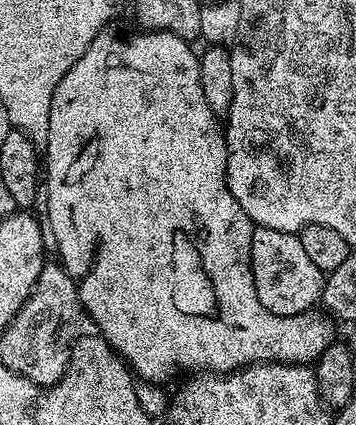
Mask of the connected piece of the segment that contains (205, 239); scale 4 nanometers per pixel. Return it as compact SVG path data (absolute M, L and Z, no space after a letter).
M139 30L123 36L120 32L111 31L99 32L94 42L90 42L86 54L82 54L82 58L78 58L78 62L74 62L74 66L70 66L70 70L58 82L50 106L50 130L46 145L46 227L54 230L55 255L60 255L57 256L59 263L75 278L87 319L89 316L96 323L95 331L103 336L117 354L124 357L124 363L141 381L164 380L175 372L227 374L250 364L265 362L311 365L322 354L322 350L326 350L326 346L337 339L337 325L331 315L321 315L316 310L303 313L302 318L289 318L266 310L266 306L258 302L250 258L254 225L246 210L238 206L234 194L230 194L228 189L228 147L224 141L224 129L221 121L216 121L219 120L217 113L210 110L202 94L200 61L197 53L192 53L193 45L173 32Z

